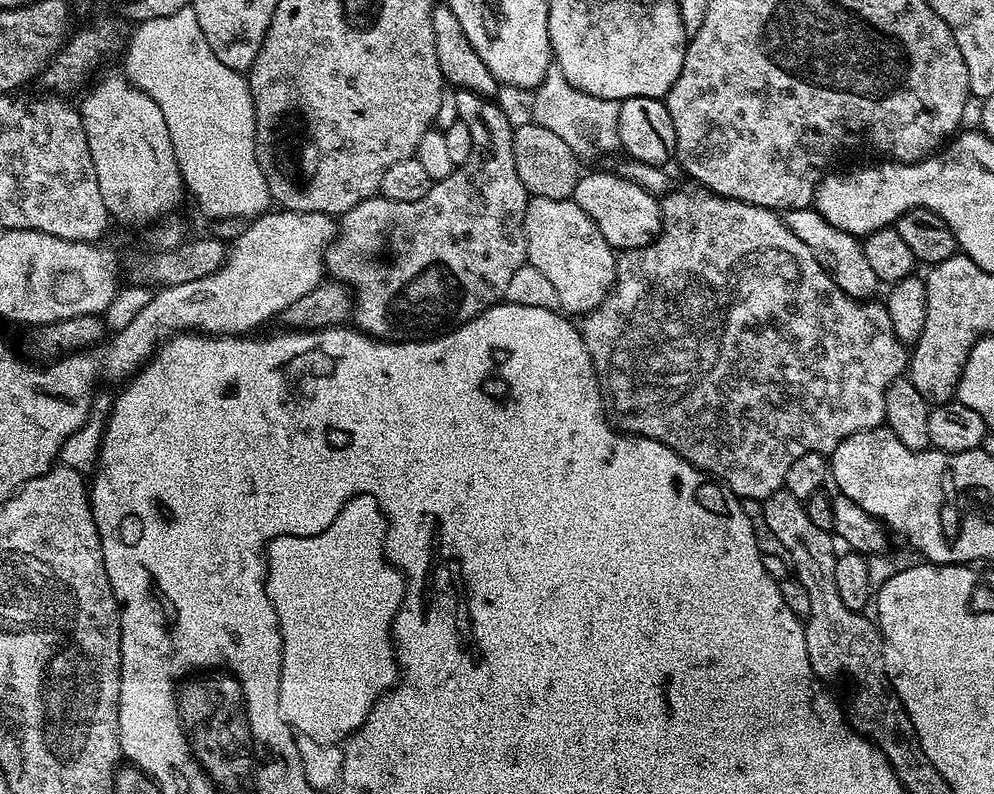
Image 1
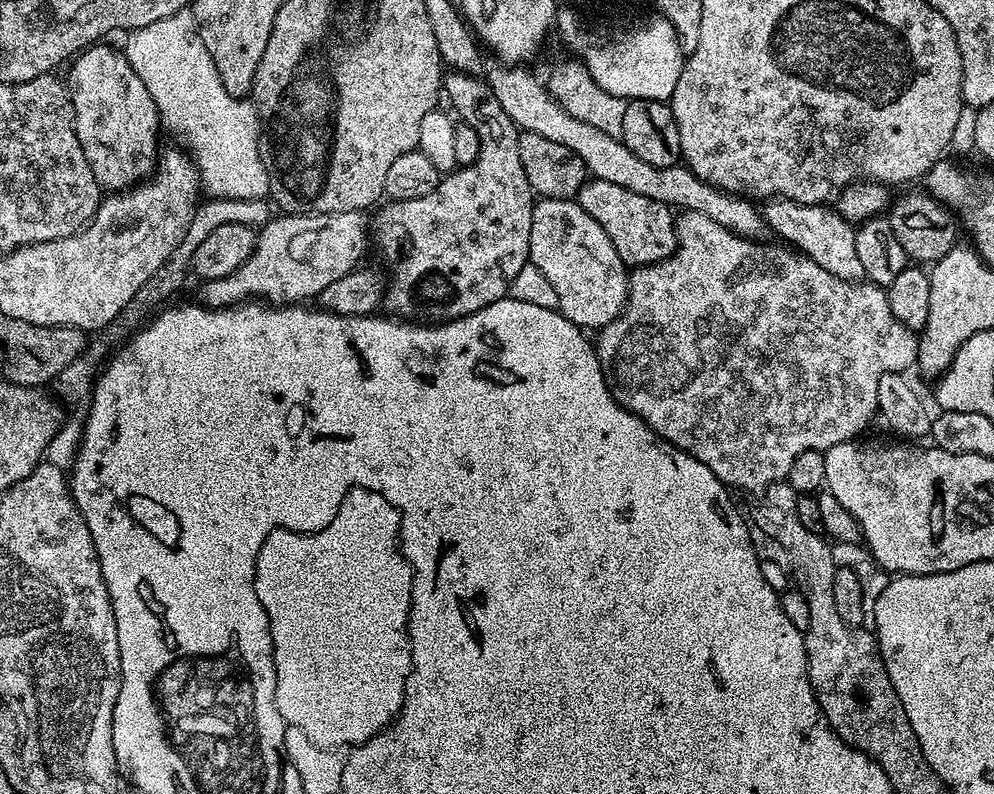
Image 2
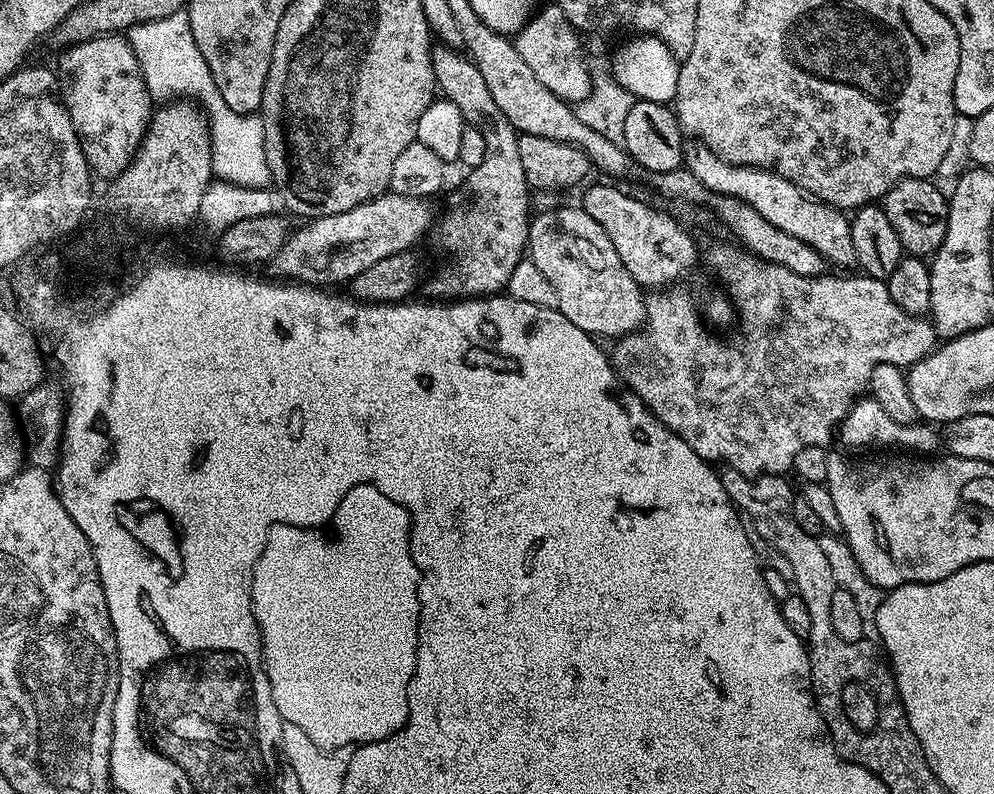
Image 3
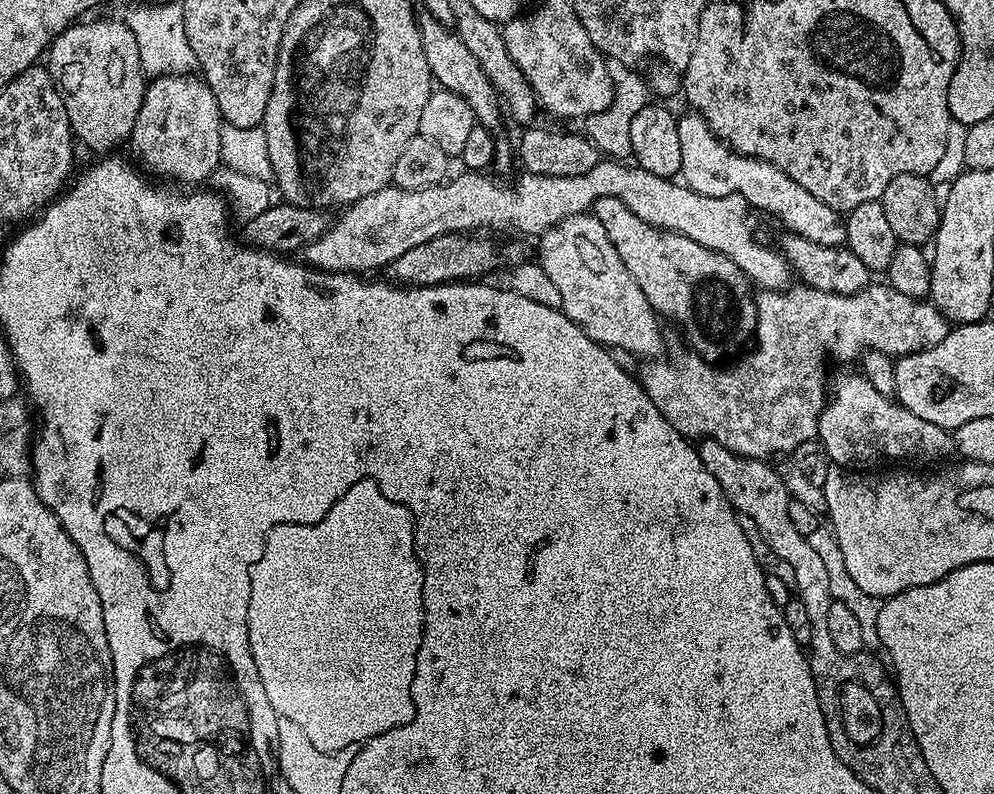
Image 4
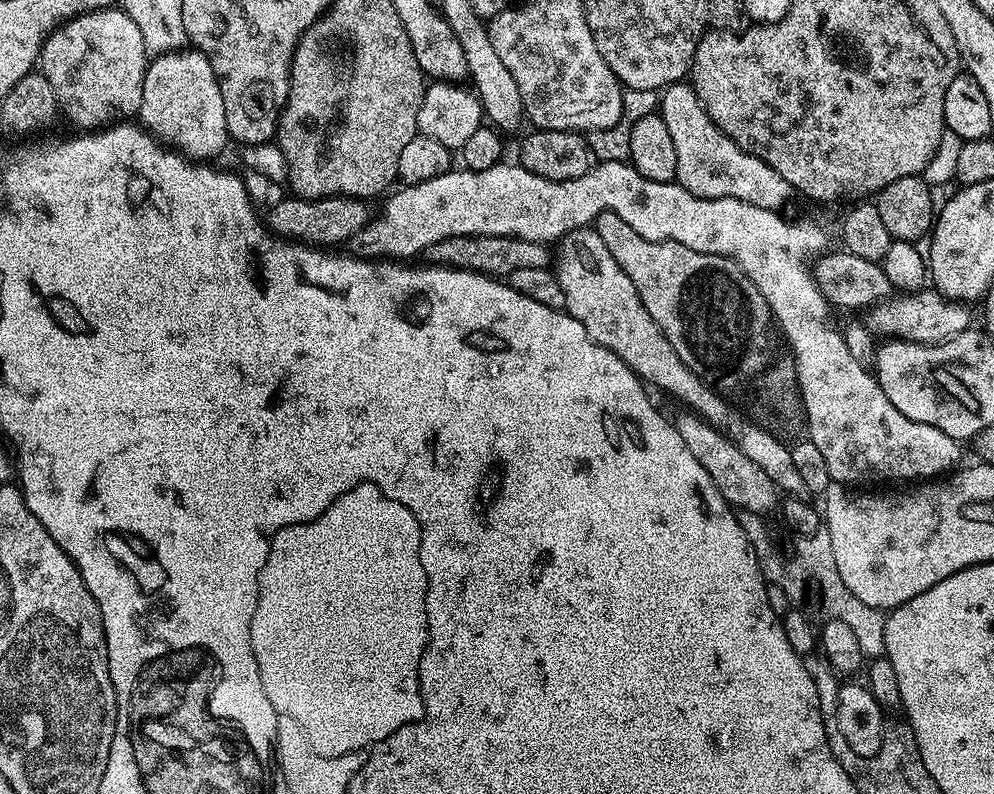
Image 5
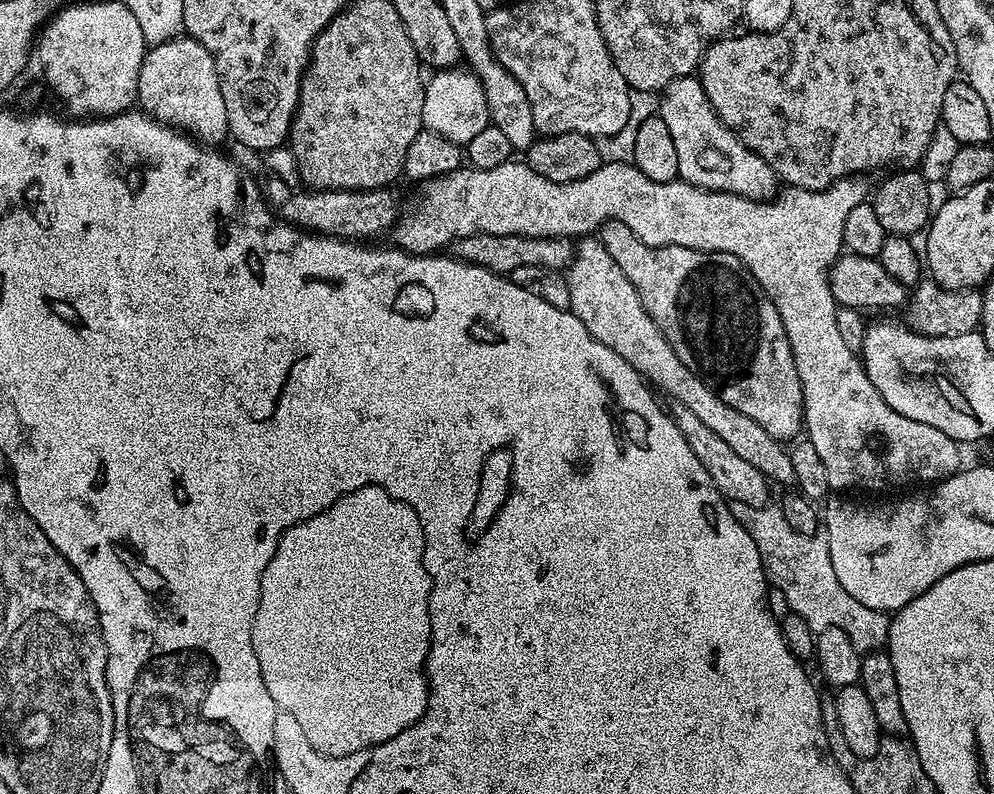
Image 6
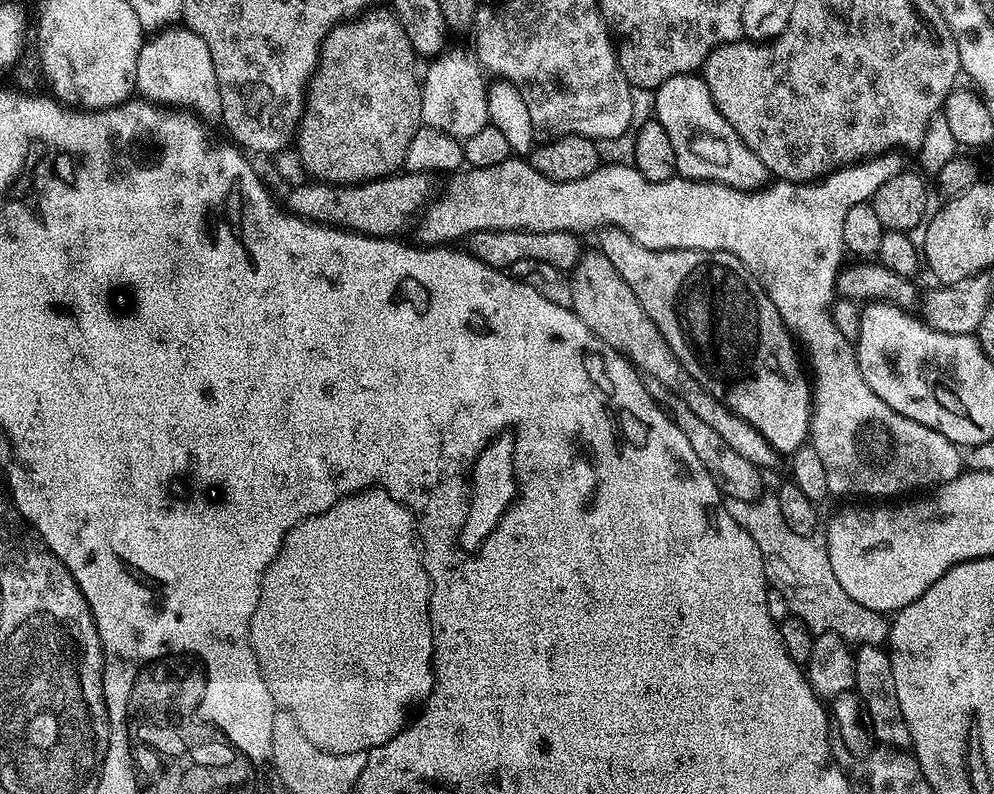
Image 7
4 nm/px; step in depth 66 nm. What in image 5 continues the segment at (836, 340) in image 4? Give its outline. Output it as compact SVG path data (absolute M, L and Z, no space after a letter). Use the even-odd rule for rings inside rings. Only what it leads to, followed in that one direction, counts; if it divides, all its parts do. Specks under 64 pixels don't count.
M935 290L896 294L887 302L877 303L867 313L869 316L866 318L866 324L880 338L907 341L910 344L941 344L958 334L969 331L968 312L964 308L967 307L961 303L948 300Z

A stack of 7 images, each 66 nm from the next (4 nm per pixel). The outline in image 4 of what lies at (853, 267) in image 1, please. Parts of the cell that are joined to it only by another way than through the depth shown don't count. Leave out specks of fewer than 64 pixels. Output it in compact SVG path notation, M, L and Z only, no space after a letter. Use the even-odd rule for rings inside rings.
M681 115L676 121L678 143L682 149L680 176L684 187L710 198L739 198L749 209L757 208L768 216L777 216L781 229L798 234L802 238L810 238L810 242L818 242L818 246L838 248L845 243L845 217L841 213L826 206L826 202L814 198L810 190L798 186L798 182L778 170L778 166L733 152L708 129L708 124L701 116L687 115Z

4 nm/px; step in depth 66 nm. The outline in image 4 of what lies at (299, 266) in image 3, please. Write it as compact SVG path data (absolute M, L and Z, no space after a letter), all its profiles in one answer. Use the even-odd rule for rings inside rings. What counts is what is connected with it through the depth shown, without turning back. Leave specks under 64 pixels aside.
M604 158L594 166L594 170L586 170L586 174L578 174L578 178L550 178L520 174L516 185L508 184L505 188L498 181L491 180L488 174L467 170L461 171L461 176L453 175L451 179L436 188L407 192L389 186L378 190L378 194L366 194L366 198L347 205L340 214L342 215L340 221L337 224L335 221L328 231L314 242L310 242L307 248L303 249L302 256L311 267L319 268L322 272L372 274L375 273L372 272L375 268L387 269L388 263L401 254L406 254L406 250L412 249L413 246L422 246L422 242L430 242L430 238L438 238L442 234L451 232L468 234L473 230L480 230L476 228L516 227L518 231L525 232L532 238L539 238L547 228L552 228L558 222L587 213L592 205L598 202L598 198L618 198L618 202L625 204L642 222L655 228L682 234L696 242L698 246L730 258L746 273L753 285L761 284L759 287L764 290L776 290L781 287L778 269L752 268L752 228L748 225L747 214L749 213L739 203L728 198L703 196L690 191L683 183L673 182L667 176L655 176L645 168L639 166L627 168L628 166L627 163Z

